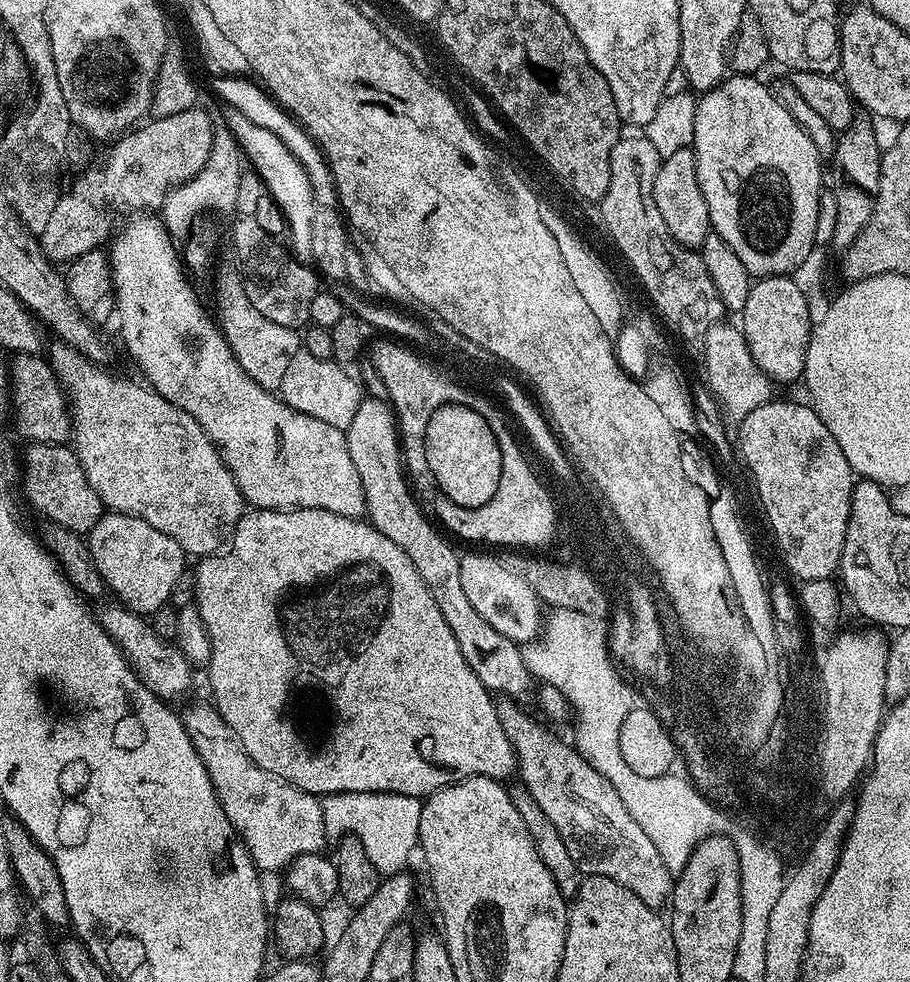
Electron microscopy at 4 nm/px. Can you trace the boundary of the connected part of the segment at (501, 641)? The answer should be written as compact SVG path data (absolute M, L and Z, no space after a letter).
M364 398L346 431L350 462L354 462L358 478L362 478L367 519L379 532L386 534L394 546L401 548L410 562L414 562L414 570L422 574L422 582L426 582L430 594L434 594L434 602L438 602L446 626L450 626L458 641L458 650L462 650L466 666L478 674L478 682L497 697L524 702L527 696L529 699L533 695L534 677L526 666L521 645L506 638L506 634L498 634L498 630L494 630L494 626L470 606L470 598L466 598L466 590L462 590L461 557L456 556L455 550L436 533L437 525L431 519L428 521L423 510L416 505L417 497L406 479L400 455L395 415L387 399L379 399Z

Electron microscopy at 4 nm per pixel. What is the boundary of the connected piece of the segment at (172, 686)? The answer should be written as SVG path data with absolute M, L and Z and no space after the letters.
M120 604L113 605L99 611L100 625L119 645L121 652L127 657L132 669L144 685L161 698L186 695L192 688L194 669L186 662L185 656L175 643L162 639L141 613L132 612Z

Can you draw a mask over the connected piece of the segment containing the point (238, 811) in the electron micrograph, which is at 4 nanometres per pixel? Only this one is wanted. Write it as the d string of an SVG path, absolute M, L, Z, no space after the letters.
M211 703L192 704L188 709L183 709L182 719L186 734L190 734L190 742L194 742L194 750L198 750L198 758L202 758L202 766L206 766L206 774L210 774L210 782L216 791L218 802L226 814L226 818L232 823L232 829L238 834L238 838L248 848L252 861L261 873L281 873L284 869L296 861L299 856L319 853L326 843L324 834L324 815L322 803L309 792L303 792L301 788L294 787L290 782L262 770L246 754L246 750L240 745L240 740L226 726L221 718L219 710Z

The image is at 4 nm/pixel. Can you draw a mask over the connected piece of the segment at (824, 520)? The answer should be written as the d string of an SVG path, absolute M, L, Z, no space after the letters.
M772 398L767 404L758 406L756 410L751 410L750 414L746 414L746 418L739 421L739 423L744 430L744 435L740 439L744 442L744 449L748 452L747 458L751 460L752 467L756 468L757 479L760 482L760 490L763 492L764 502L768 505L768 512L771 513L772 521L776 526L776 533L780 533L782 537L781 544L784 544L792 568L796 569L796 572L799 572L806 581L812 579L833 579L840 567L842 546L846 542L846 526L850 518L852 486L854 483L854 473L850 462L846 462L846 454L842 454L842 446L838 446L838 442L834 442L834 434L830 434L830 430L826 430L822 418L818 418L816 411L807 403L795 404L792 400Z

